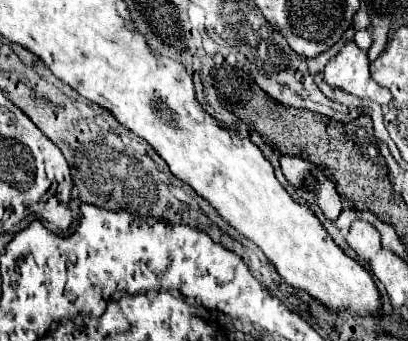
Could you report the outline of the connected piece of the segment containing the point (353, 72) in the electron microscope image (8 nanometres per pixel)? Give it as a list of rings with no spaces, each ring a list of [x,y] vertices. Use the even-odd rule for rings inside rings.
[[[348,42],[324,68],[324,80],[332,88],[340,88],[358,98],[368,98],[386,106],[392,94],[380,88],[368,70],[368,56],[364,50],[356,46],[356,42]]]

